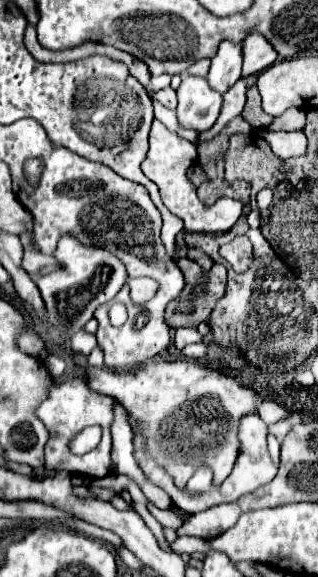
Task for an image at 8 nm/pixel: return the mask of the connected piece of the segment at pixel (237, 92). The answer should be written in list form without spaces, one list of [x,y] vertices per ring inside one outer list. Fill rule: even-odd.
[[[239,79],[239,83],[235,83],[235,87],[231,87],[225,95],[223,95],[223,107],[221,107],[221,115],[215,121],[211,131],[205,131],[197,137],[197,143],[203,141],[211,141],[213,137],[217,137],[221,133],[221,129],[235,117],[241,115],[243,107],[245,107],[245,91],[247,91],[247,83],[243,79]]]

